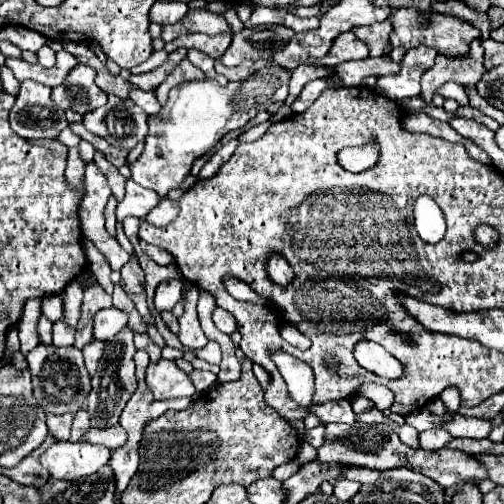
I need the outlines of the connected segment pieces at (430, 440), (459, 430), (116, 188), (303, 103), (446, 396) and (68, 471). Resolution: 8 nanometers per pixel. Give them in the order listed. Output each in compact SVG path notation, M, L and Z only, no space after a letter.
M428 429L418 433L422 449L442 449L448 445L448 433L444 429Z
M454 415L450 421L442 426L454 438L484 439L492 431L492 423L478 419L478 417L464 417L464 415Z
M96 151L96 155L94 155L94 163L96 163L96 165L100 167L100 171L108 177L108 185L110 185L110 189L112 189L112 195L120 201L120 199L124 197L124 193L126 193L126 189L124 189L126 179L120 175L118 167L114 167L114 165L106 159L106 155L104 155L102 151Z
M314 79L310 83L304 85L302 93L296 97L296 101L292 103L292 111L294 113L304 113L320 95L324 89L330 89L332 81L330 79Z
M446 387L446 389L440 393L440 399L444 401L444 405L446 405L446 409L448 409L450 413L456 413L456 411L458 411L458 407L460 407L460 393L458 393L458 389Z
M54 441L48 447L40 463L50 471L54 479L80 479L96 473L104 463L110 461L110 449L92 445L92 443L70 443L70 441Z

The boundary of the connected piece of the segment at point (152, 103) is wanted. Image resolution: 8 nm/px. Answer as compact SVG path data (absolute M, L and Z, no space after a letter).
M132 89L130 91L130 99L140 107L144 109L148 115L152 113L158 113L160 111L160 103L154 95L154 91L140 91L140 89Z

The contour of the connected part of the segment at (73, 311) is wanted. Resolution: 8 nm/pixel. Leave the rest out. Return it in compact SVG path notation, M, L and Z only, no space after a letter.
M72 281L64 291L64 319L70 327L78 325L80 305L82 305L82 289L76 281Z

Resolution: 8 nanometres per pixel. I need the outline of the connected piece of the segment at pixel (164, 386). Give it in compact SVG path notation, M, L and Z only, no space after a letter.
M174 361L150 363L146 369L146 385L150 387L154 399L176 399L182 395L194 395L194 385L190 377L176 367Z

